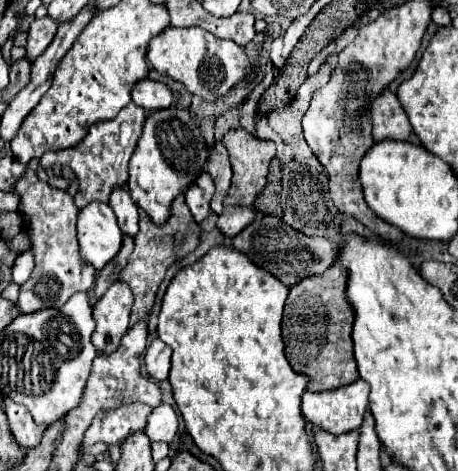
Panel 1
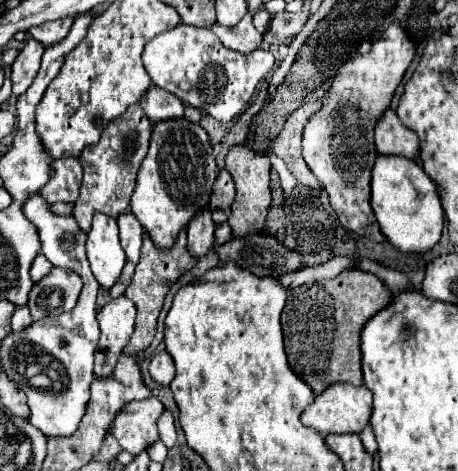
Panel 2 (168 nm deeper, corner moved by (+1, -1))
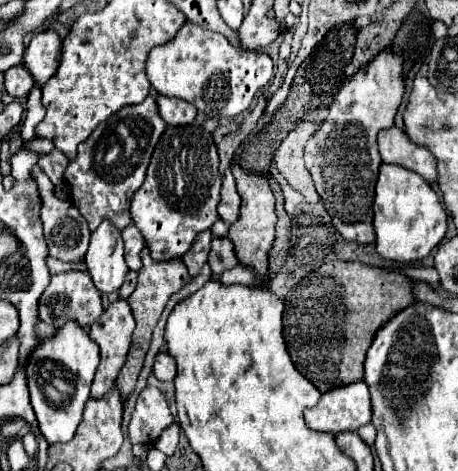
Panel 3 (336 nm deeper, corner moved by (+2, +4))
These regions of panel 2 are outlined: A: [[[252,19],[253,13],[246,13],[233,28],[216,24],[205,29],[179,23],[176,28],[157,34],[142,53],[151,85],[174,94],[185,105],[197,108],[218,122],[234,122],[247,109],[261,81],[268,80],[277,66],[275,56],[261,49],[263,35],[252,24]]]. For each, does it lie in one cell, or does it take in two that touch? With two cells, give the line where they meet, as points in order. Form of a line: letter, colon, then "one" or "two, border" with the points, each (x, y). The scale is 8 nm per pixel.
A: two, border (211, 29), (226, 47), (239, 53), (247, 54), (256, 48), (260, 49)

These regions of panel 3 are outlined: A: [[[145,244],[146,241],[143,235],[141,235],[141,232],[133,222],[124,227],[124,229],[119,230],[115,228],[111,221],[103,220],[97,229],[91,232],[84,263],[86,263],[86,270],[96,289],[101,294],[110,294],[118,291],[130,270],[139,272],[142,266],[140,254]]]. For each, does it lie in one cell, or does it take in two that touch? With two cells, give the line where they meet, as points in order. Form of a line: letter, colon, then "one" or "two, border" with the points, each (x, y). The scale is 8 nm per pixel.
A: two, border (121, 230), (123, 257), (129, 270)

